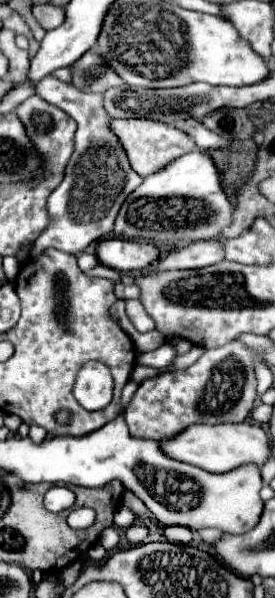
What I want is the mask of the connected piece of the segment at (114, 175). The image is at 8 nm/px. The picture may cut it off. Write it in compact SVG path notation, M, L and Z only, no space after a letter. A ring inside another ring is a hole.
M47 76L37 84L37 96L65 110L73 120L77 120L79 128L65 178L47 198L47 212L51 222L37 240L35 252L41 254L45 248L57 248L67 254L79 254L91 242L113 230L119 206L143 182L143 178L131 170L123 148L119 146L115 134L111 134L101 94L87 94L73 84L65 84L55 76Z

